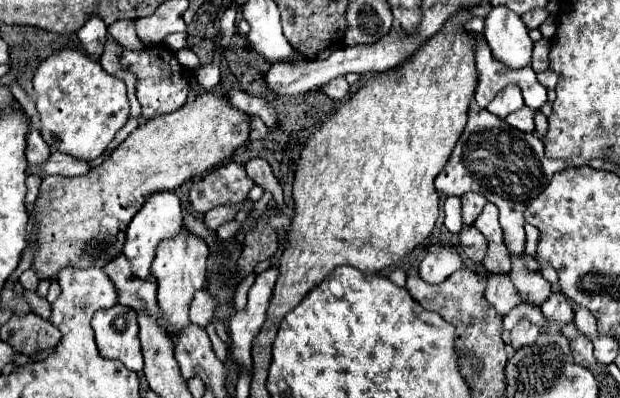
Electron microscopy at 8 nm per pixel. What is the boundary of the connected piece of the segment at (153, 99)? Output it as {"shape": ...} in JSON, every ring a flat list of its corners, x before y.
{"shape":[[162,45,146,47,142,51,124,49,120,63,124,69,130,69,138,77,136,95,138,95,138,101,142,105,144,119,152,119,156,115,176,111,182,103,186,103,188,93,190,93,190,73,178,63,176,55,170,49,166,49]]}

